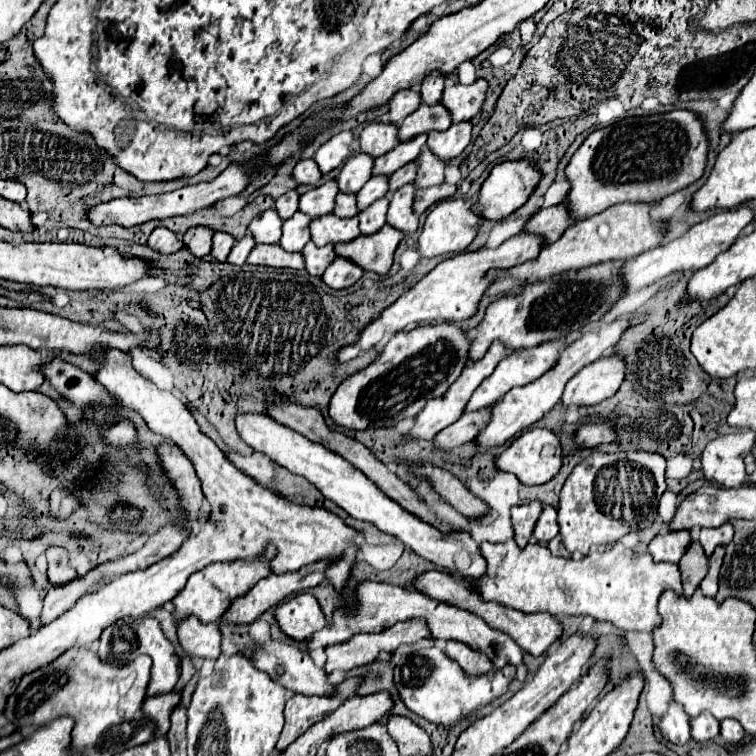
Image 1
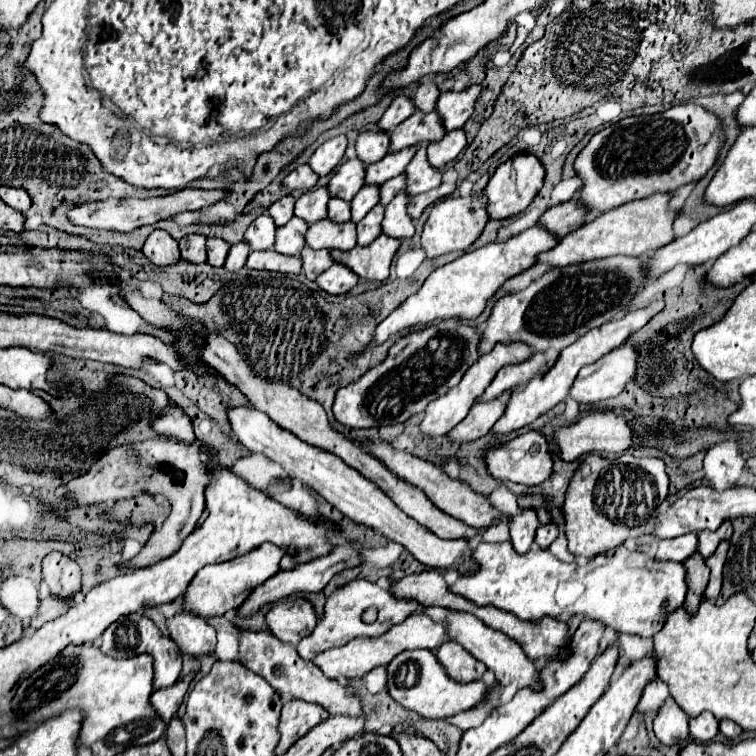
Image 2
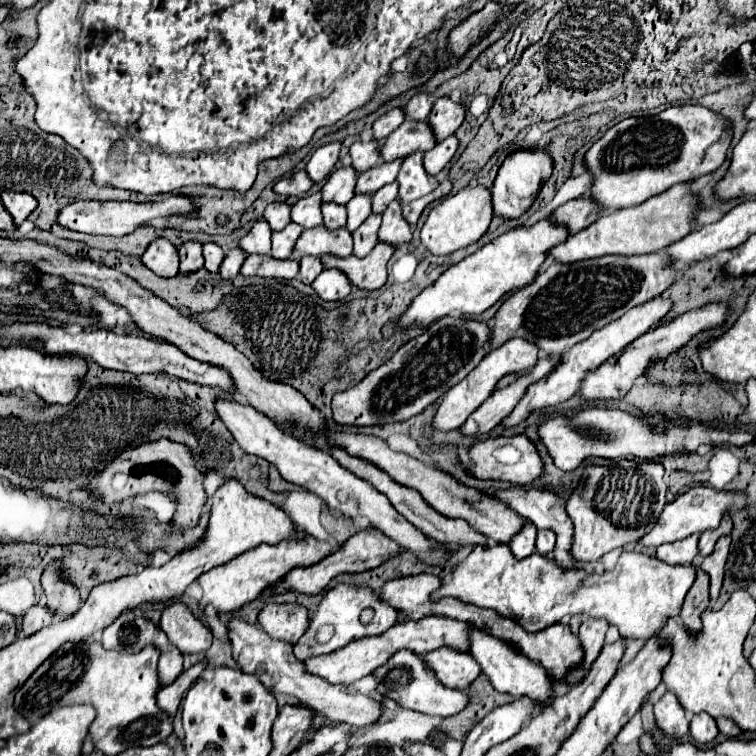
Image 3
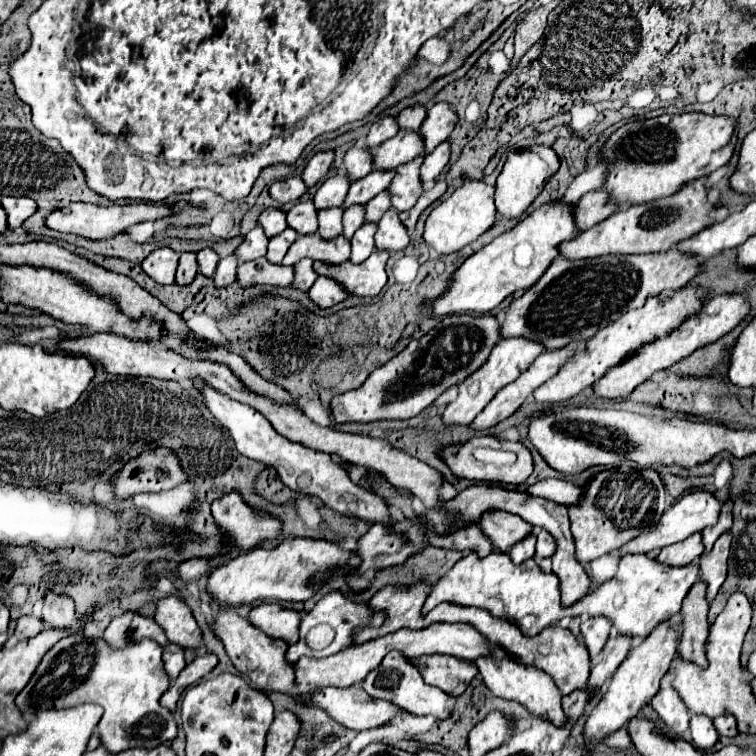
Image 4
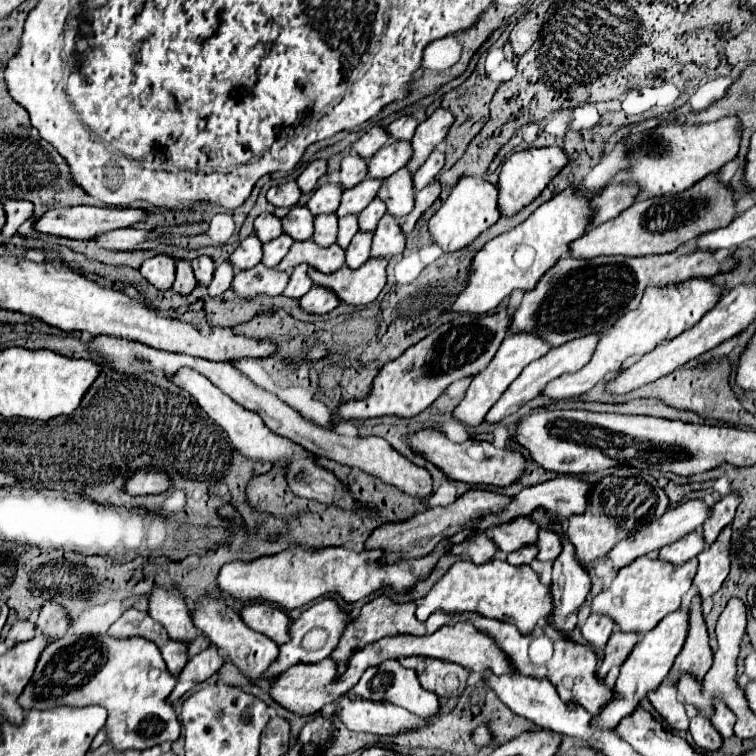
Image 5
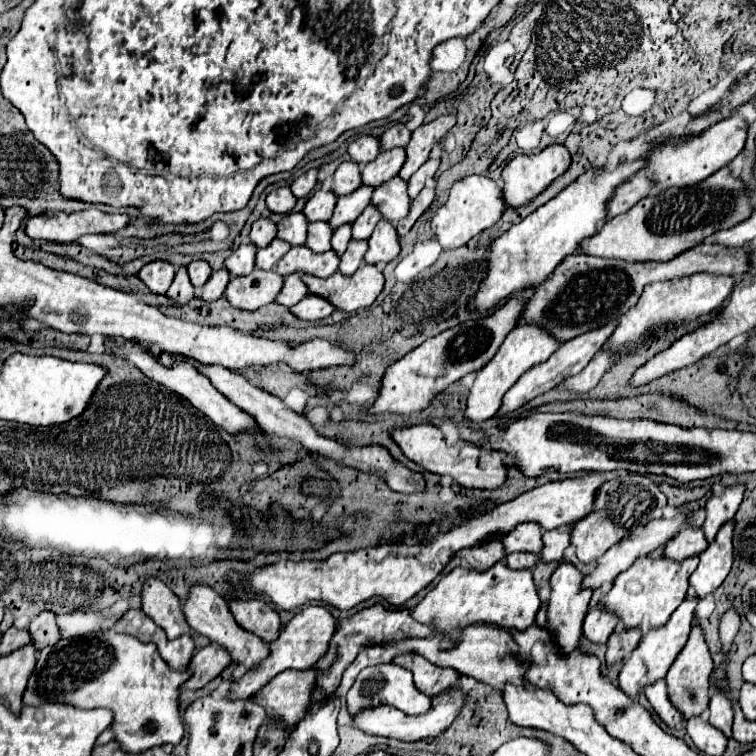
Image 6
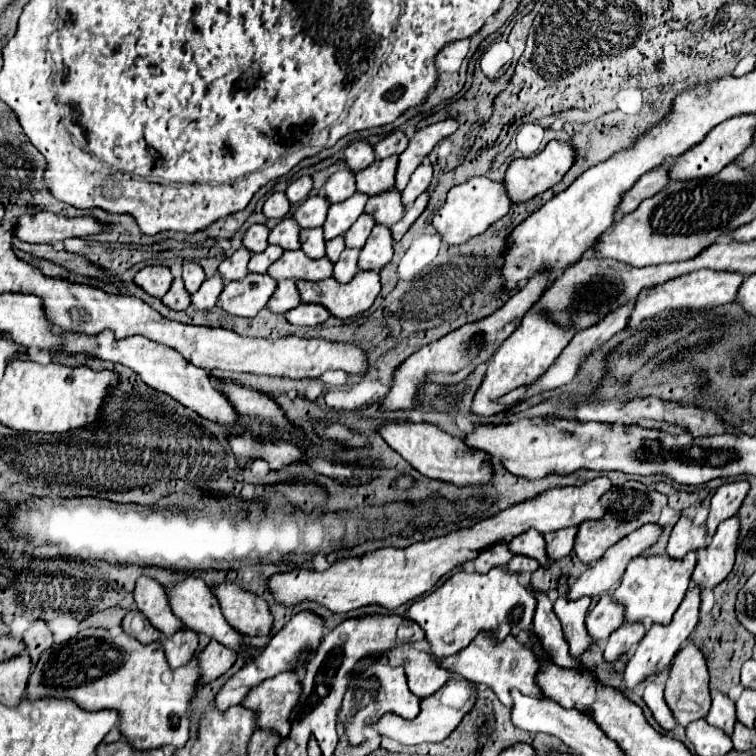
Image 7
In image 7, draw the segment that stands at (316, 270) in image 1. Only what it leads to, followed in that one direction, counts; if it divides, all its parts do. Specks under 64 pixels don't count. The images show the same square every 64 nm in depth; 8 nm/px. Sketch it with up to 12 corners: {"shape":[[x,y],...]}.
{"shape":[[280,280],[268,302],[272,312],[288,312],[300,304],[294,280]]}

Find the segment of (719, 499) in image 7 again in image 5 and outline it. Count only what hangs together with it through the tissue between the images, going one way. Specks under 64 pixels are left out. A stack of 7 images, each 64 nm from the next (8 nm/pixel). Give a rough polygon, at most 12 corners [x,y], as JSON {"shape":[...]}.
{"shape":[[724,496],[712,506],[712,520],[704,524],[706,544],[732,522],[738,496]]}

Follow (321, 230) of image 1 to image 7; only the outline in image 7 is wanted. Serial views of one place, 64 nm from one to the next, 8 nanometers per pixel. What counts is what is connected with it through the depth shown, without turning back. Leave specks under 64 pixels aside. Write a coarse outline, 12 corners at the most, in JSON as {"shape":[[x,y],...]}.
{"shape":[[286,250],[268,274],[276,280],[324,280],[334,262]]}

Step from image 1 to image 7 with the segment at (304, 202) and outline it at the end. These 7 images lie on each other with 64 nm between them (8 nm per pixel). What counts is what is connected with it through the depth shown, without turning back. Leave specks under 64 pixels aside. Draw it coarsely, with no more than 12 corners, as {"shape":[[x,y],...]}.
{"shape":[[284,218],[268,238],[286,250],[300,248],[300,226]]}

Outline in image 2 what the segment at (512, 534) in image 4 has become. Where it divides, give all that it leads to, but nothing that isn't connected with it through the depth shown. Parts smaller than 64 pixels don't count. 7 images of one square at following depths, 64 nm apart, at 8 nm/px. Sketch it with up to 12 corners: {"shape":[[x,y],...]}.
{"shape":[[370,444],[396,476],[468,526],[508,520],[466,482],[390,444]]}

